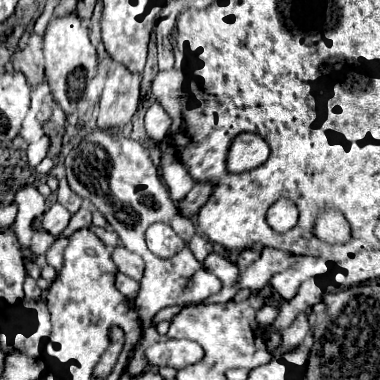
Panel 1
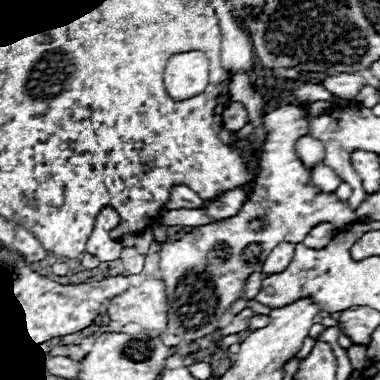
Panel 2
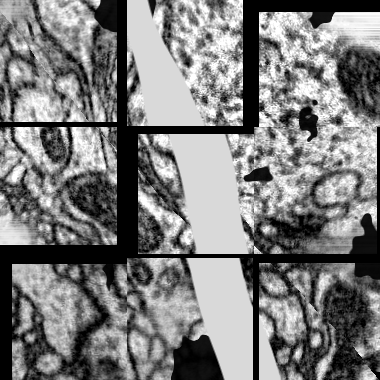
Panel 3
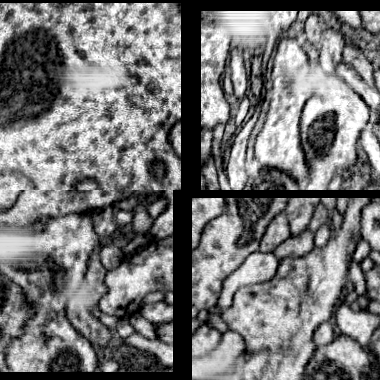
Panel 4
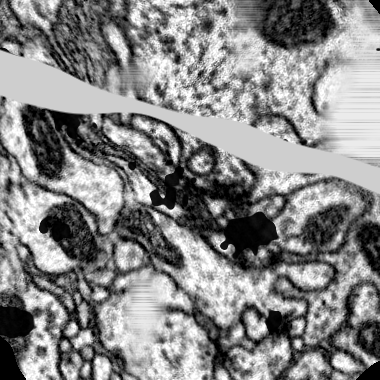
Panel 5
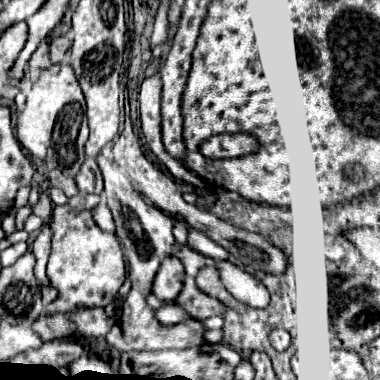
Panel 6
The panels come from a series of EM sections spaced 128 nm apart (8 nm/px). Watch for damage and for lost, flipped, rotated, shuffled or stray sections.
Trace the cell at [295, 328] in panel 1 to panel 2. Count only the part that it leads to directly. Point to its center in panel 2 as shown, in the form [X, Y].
[344, 84]

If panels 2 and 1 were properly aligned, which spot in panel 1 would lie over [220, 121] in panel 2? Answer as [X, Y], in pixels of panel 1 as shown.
[268, 244]

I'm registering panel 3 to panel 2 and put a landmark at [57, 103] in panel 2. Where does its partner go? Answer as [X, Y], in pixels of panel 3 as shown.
[343, 81]

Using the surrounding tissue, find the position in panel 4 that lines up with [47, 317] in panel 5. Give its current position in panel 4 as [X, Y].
[376, 221]

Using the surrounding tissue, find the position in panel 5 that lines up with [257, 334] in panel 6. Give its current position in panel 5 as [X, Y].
[333, 316]

